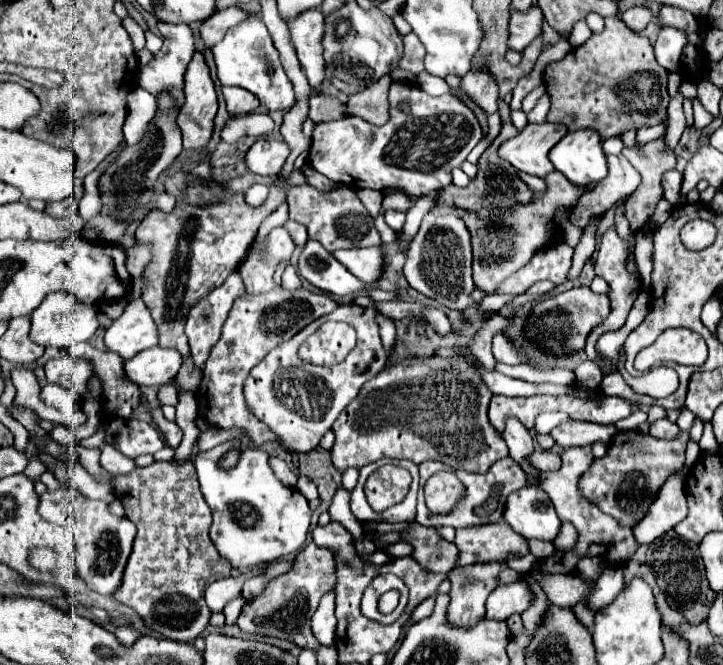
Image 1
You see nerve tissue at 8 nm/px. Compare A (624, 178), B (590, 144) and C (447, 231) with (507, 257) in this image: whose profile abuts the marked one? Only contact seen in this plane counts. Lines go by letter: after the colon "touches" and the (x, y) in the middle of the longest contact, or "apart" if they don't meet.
A: touches (580, 196)
B: touches (570, 181)
C: touches (471, 245)

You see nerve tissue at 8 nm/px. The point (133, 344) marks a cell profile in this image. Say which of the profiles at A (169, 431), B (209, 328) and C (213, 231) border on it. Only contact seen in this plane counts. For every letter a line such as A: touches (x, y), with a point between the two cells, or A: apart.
A: apart
B: apart
C: touches (152, 319)

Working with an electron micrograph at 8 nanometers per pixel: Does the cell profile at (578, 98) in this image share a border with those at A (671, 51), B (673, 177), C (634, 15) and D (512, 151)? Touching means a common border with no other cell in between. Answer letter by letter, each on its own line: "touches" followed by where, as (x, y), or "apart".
A: touches (658, 61)
B: apart
C: touches (627, 26)
D: touches (559, 123)

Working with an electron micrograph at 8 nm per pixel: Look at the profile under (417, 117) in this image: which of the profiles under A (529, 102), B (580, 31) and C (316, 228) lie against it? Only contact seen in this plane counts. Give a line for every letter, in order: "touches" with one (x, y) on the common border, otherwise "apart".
A: apart
B: apart
C: touches (349, 186)

